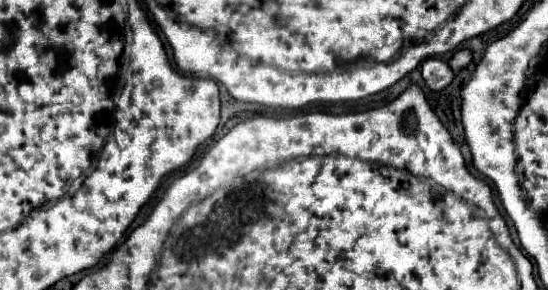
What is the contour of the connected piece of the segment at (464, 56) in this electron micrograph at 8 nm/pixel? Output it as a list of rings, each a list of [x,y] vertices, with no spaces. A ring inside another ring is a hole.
[[[460,49],[460,51],[456,51],[452,55],[452,59],[448,61],[448,65],[450,65],[450,69],[454,69],[454,73],[460,73],[470,61],[472,61],[472,53],[468,49]]]

